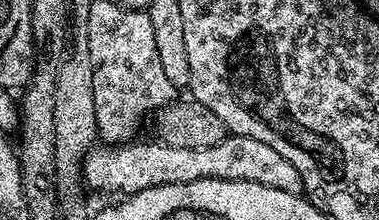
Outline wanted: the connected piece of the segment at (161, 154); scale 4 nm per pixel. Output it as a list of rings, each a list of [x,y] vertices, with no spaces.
[[[227,135],[216,146],[192,150],[191,148],[168,147],[160,142],[127,142],[119,145],[97,145],[90,149],[82,167],[82,179],[87,189],[118,190],[125,195],[134,195],[142,189],[155,188],[158,185],[191,184],[192,181],[232,180],[260,182],[261,185],[271,186],[276,190],[284,190],[284,194],[303,195],[300,170],[288,162],[282,154],[277,153],[264,142],[259,142],[251,136]]]

